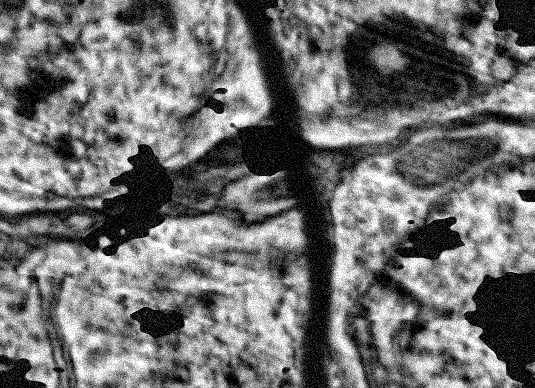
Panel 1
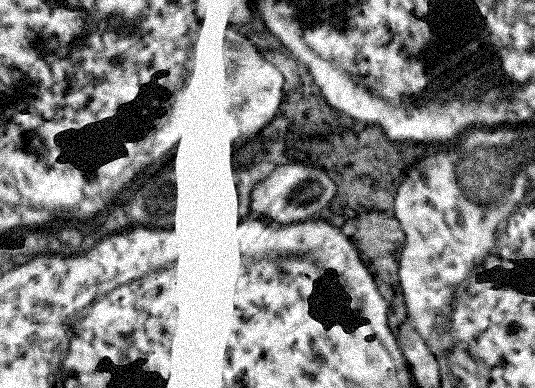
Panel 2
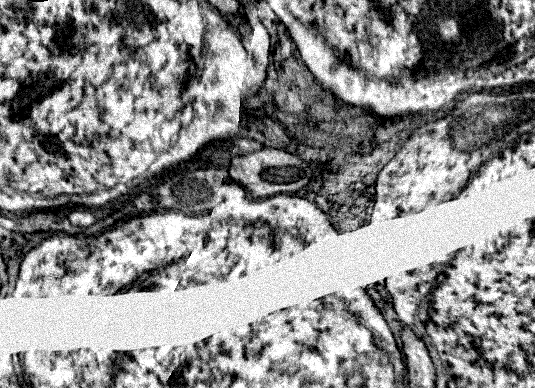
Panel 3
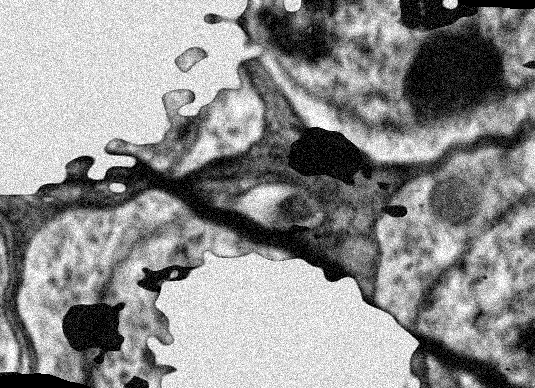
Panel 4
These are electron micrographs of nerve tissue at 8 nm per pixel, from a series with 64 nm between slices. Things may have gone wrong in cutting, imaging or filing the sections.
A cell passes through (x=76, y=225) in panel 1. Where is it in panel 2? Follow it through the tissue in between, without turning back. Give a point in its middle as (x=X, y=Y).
(x=69, y=237)

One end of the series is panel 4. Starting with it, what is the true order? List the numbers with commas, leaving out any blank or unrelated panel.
4, 2, 3, 1

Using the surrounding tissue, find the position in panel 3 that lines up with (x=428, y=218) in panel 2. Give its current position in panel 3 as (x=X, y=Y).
(x=405, y=183)

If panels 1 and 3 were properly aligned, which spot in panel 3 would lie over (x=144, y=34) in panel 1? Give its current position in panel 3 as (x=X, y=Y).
(x=131, y=37)

